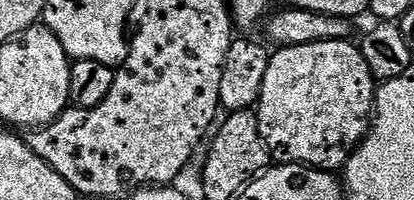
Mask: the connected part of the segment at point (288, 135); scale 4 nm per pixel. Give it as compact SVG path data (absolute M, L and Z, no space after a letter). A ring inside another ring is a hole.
M322 40L319 43L279 46L270 56L264 89L258 98L256 114L262 139L275 164L299 163L331 173L345 168L355 147L366 138L375 112L376 80L364 61L362 48L347 40Z

